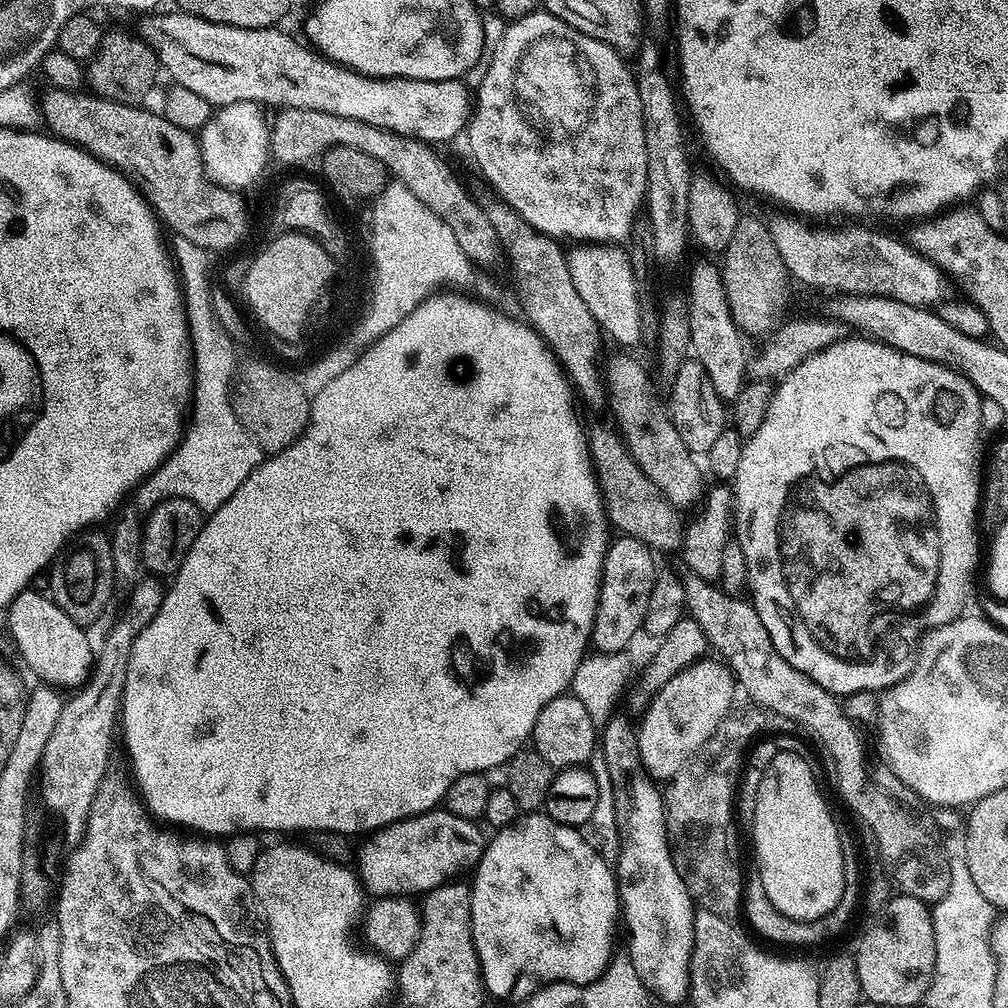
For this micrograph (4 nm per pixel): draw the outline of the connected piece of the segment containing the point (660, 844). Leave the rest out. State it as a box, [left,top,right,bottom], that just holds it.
[600,716,696,1006]

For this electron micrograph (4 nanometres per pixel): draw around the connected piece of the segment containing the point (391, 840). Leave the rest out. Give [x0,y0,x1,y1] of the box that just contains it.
[354,810,486,898]

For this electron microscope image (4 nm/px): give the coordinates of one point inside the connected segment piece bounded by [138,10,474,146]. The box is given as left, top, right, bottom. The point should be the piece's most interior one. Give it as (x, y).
(225, 64)

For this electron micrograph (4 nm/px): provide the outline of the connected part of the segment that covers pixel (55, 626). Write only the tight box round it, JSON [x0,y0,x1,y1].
[6,590,94,690]

